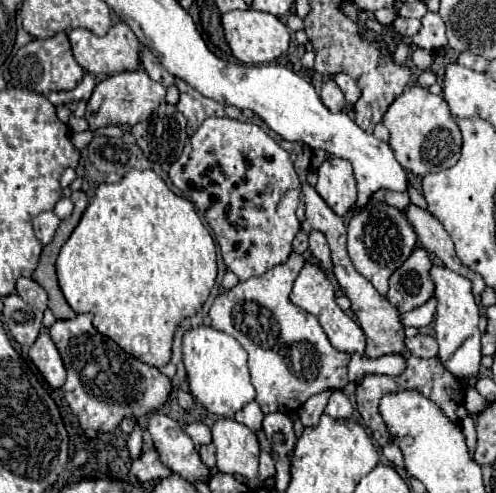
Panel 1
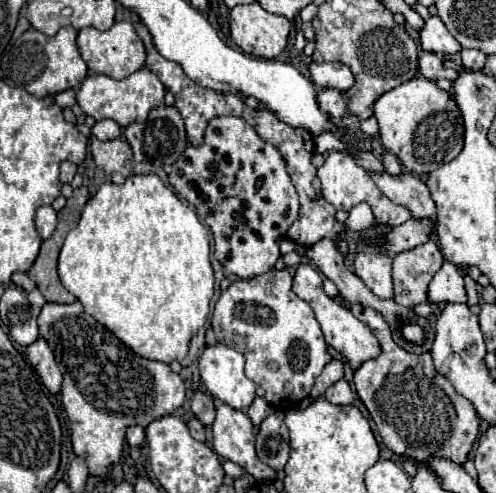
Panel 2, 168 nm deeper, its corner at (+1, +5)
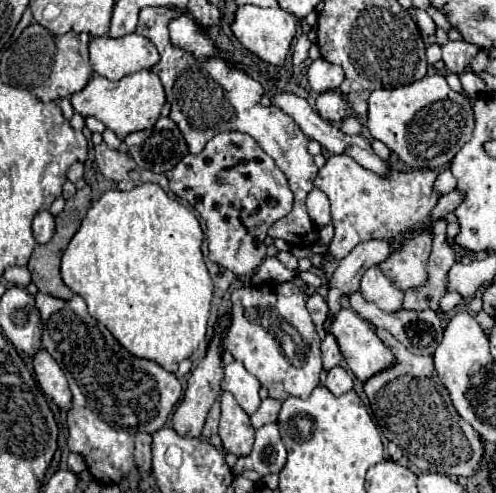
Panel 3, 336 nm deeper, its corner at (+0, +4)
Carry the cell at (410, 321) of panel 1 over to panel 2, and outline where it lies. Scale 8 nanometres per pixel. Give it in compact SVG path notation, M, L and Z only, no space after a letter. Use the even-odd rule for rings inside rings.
M444 262L442 268L434 274L430 288L428 288L428 302L430 304L446 304L446 302L466 302L466 290L460 270Z

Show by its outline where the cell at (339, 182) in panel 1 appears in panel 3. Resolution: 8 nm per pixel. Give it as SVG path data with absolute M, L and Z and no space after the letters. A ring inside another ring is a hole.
M331 155L327 163L319 169L315 179L315 187L321 189L329 203L333 215L335 235L329 243L329 255L341 261L355 245L369 239L385 239L393 241L395 237L409 235L397 251L393 251L385 261L377 267L393 281L393 285L401 291L415 289L427 283L427 261L433 245L433 229L431 229L431 209L435 207L437 195L435 191L437 173L433 169L411 169L411 171L387 171L385 175L377 175L373 171L363 169L349 155Z

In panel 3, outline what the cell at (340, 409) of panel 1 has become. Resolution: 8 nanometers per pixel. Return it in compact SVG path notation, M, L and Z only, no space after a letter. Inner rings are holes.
M333 367L333 371L327 373L325 387L327 387L333 395L343 395L343 393L347 393L347 391L353 389L353 377L347 373L347 369L343 369L343 367Z

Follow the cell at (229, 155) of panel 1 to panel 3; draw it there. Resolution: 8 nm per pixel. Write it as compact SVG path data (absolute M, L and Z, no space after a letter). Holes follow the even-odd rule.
M227 131L215 135L201 153L185 155L173 169L169 179L169 189L185 199L205 221L207 241L209 241L209 259L217 265L233 271L235 275L253 275L253 271L265 259L265 243L267 229L281 217L285 217L293 207L293 193L287 185L283 171L275 165L275 161L257 145L257 141L239 131Z

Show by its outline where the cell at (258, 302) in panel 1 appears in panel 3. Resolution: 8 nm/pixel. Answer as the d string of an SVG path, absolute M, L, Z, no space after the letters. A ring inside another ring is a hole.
M295 281L247 285L231 293L233 317L225 333L223 347L241 359L245 369L267 387L269 397L287 399L289 395L307 399L319 385L321 349L319 335L305 307L305 295Z

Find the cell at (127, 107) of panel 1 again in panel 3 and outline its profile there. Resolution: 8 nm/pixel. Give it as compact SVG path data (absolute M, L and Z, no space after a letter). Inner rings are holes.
M147 69L131 73L131 75L125 75L123 79L115 81L115 83L105 79L105 77L101 77L101 75L93 75L83 91L71 95L71 105L73 105L75 113L79 113L83 117L91 115L91 117L99 119L121 141L129 133L153 127L153 123L157 123L157 119L159 119L163 103L165 103L163 85L161 85L159 77L153 71L147 71Z

